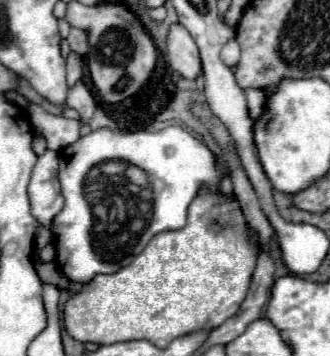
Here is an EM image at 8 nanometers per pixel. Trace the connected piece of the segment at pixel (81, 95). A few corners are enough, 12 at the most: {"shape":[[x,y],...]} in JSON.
{"shape":[[85,82],[69,88],[67,106],[79,112],[79,122],[87,124],[97,108]]}

